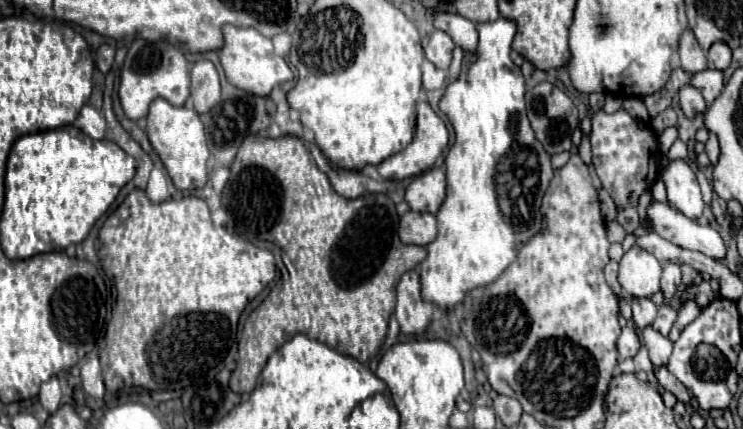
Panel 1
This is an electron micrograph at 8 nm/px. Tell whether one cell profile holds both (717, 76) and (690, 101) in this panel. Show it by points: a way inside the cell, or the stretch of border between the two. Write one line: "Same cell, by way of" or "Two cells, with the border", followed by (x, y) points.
Two cells, with the border (690, 84), (692, 86), (695, 86), (695, 89), (698, 89), (703, 94), (703, 97), (705, 98), (706, 104), (708, 106)

